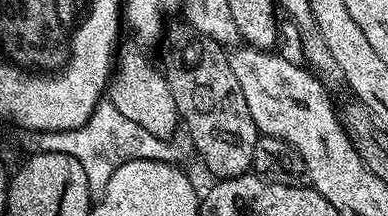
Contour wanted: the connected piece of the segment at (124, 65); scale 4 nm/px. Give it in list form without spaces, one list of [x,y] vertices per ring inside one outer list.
[[[128,44],[123,48],[124,45],[118,52],[118,71],[107,89],[107,99],[118,114],[130,118],[130,122],[142,126],[142,130],[154,134],[159,140],[167,141],[176,124],[178,128],[181,123],[174,94],[170,94],[167,75],[152,68],[151,62],[134,45]]]

